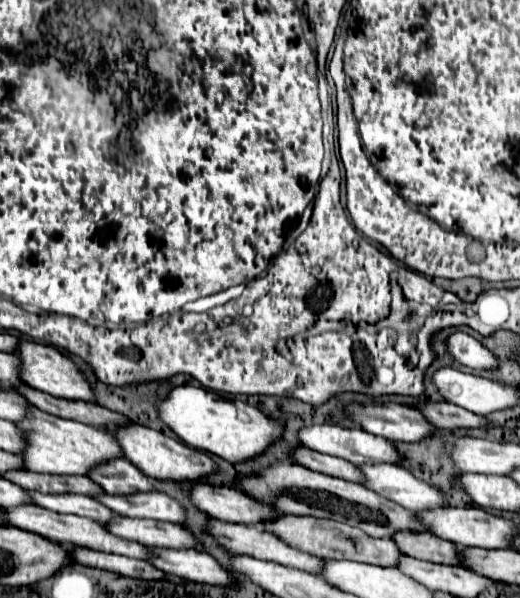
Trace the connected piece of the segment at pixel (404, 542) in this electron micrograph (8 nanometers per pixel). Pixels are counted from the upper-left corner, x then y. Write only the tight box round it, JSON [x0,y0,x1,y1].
[391,531,457,565]

